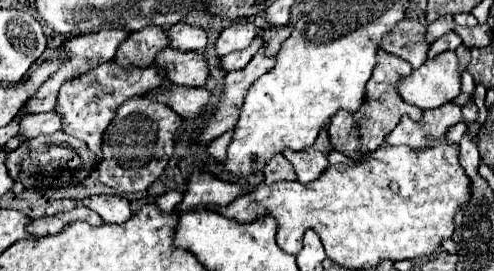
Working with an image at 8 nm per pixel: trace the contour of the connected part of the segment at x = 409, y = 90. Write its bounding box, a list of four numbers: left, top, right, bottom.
[397,52,461,110]

